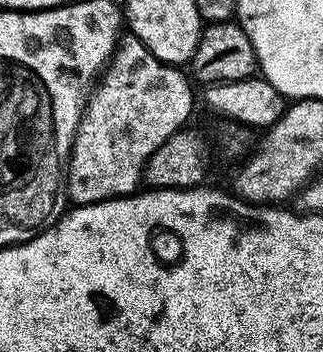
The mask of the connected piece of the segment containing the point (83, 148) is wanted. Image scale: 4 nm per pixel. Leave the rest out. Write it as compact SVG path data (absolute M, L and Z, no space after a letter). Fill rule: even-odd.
M120 41L115 57L86 103L75 137L75 146L71 150L66 172L67 192L76 207L112 202L114 198L129 198L132 194L140 193L149 160L153 160L161 144L165 144L178 130L184 129L190 123L187 121L195 110L195 102L197 106L197 90L196 94L194 90L196 87L192 79L183 73L180 67L157 60L157 56L153 56L153 52L149 52L143 42Z

